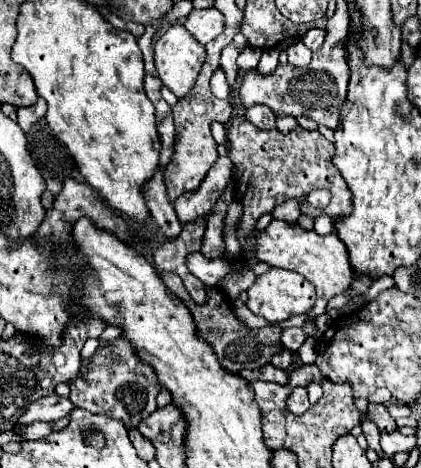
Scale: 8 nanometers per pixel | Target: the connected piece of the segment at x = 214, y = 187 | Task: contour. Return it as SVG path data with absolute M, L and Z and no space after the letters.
M223 155L217 159L217 163L209 169L197 191L189 191L189 195L181 195L181 199L175 201L175 211L181 223L189 223L197 219L199 215L205 215L213 209L213 203L221 199L225 187L229 185L233 175L233 161L229 155Z

